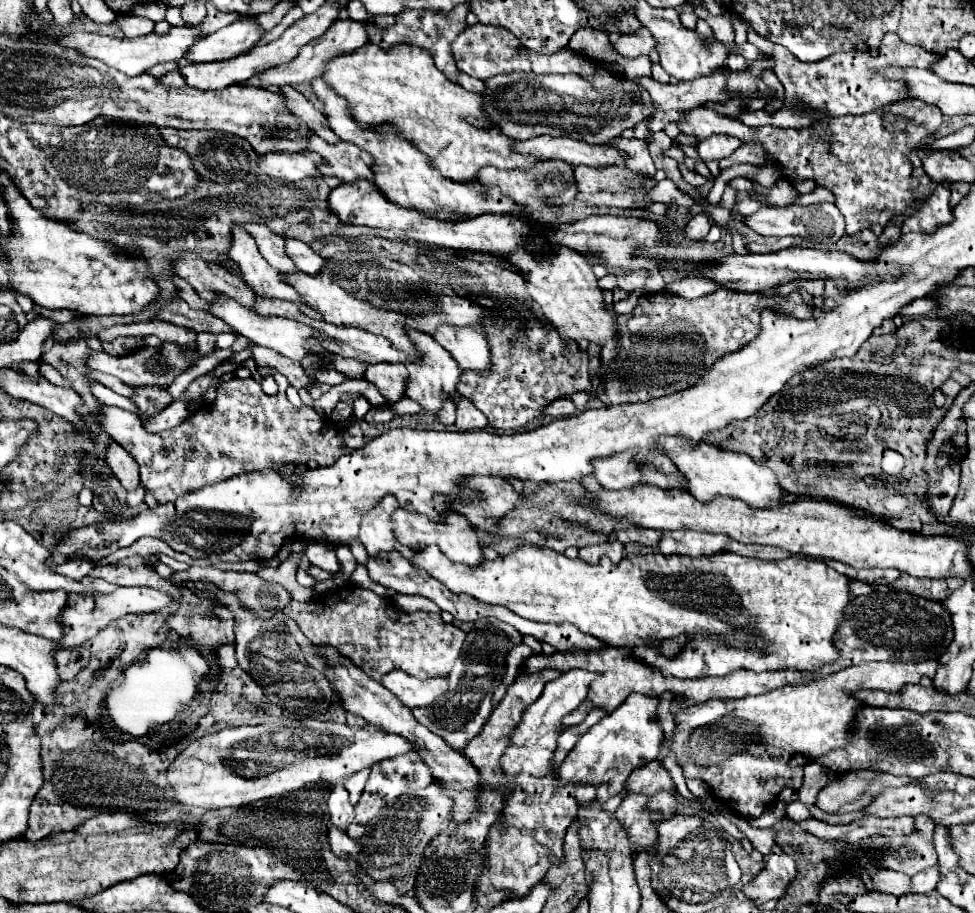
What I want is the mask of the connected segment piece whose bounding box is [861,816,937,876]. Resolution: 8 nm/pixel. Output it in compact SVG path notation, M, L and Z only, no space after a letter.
M915 816L915 828L917 832L911 836L865 838L861 840L861 848L881 850L883 854L879 854L879 864L883 864L889 870L899 870L907 872L909 876L915 876L917 872L937 862L933 850L935 824L929 820L929 816Z

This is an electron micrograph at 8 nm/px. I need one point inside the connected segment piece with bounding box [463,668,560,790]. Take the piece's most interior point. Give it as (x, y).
(484, 752)

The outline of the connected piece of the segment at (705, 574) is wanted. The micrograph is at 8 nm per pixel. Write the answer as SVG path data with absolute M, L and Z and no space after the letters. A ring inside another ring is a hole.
M429 546L425 550L421 550L413 560L413 566L423 568L429 576L437 578L439 582L443 582L451 592L455 594L469 594L481 602L487 604L501 604L509 610L513 610L515 614L535 620L535 622L549 622L549 624L575 624L581 632L591 634L595 638L599 638L601 642L609 644L609 646L621 646L621 648L629 648L633 650L633 656L637 660L643 660L647 664L651 664L653 668L657 668L663 676L675 676L675 678L707 678L707 676L727 676L735 670L751 670L751 672L767 672L767 670L819 670L823 664L835 662L839 658L839 650L835 648L835 632L839 630L839 626L845 620L845 608L851 602L851 590L849 590L849 576L845 574L837 574L833 568L829 568L827 564L823 564L821 560L809 560L803 556L793 556L793 558L785 558L785 560L759 560L759 558L745 558L739 554L731 554L731 552L721 552L717 556L711 558L687 558L687 556L663 556L663 554L649 554L649 556L631 556L631 558L623 558L619 564L613 564L607 556L603 556L597 564L589 564L581 558L567 558L565 554L559 554L555 550L549 548L539 548L539 546L523 546L517 552L509 554L509 556L501 556L497 560L485 560L481 566L467 566L467 564L455 564L451 562L437 546ZM685 634L689 636L689 644L683 646L683 650L673 656L667 658L661 652L661 642L669 640L673 636ZM725 640L737 640L743 642L745 648L735 648L729 646Z

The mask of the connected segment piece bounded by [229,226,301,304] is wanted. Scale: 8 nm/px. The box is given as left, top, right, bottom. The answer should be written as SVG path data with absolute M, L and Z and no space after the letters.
M233 226L233 244L229 254L241 266L243 280L253 292L265 298L281 298L301 304L301 296L297 294L297 290L291 288L281 278L281 274L271 268L271 264L267 264L267 260L263 260L253 236L249 236L249 232L239 226Z

